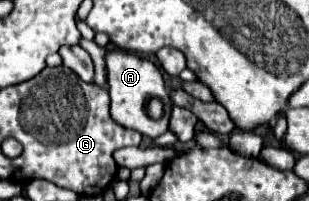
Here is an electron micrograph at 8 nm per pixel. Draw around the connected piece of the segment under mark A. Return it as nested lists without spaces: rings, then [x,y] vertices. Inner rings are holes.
[[[113,47],[113,49],[105,51],[105,69],[107,69],[107,89],[109,89],[109,97],[111,97],[111,117],[119,125],[135,129],[151,139],[165,133],[167,125],[169,125],[169,117],[171,117],[171,99],[169,99],[169,91],[165,87],[165,81],[159,73],[157,65],[135,53]],[[153,97],[163,101],[161,117],[151,117],[147,113],[147,103]]]

